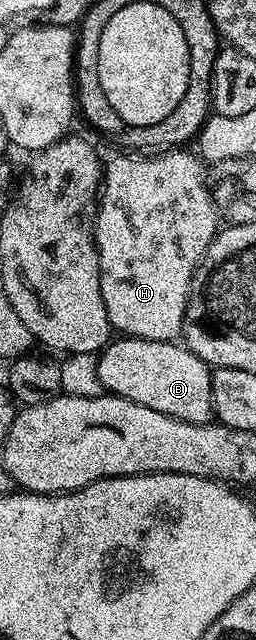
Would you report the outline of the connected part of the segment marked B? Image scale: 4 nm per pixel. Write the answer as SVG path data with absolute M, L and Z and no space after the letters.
M120 336L99 351L96 363L98 380L107 393L190 424L204 426L213 421L212 370L183 344Z

